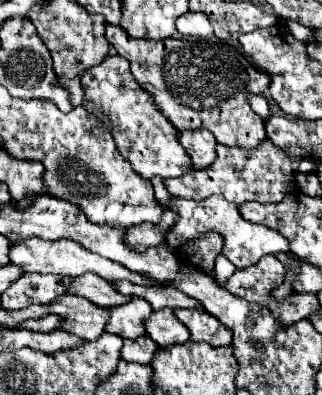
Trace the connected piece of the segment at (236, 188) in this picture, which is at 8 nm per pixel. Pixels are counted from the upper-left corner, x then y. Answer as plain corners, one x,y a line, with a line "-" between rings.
264,140
256,152
244,152
244,148
224,148
218,144
216,162
204,170
192,170
188,176
164,180
164,186
172,196
190,198
190,200
206,200
214,194
224,196
228,202
242,206
248,200
256,202
280,202
286,194
296,190
292,160
290,156
270,140

